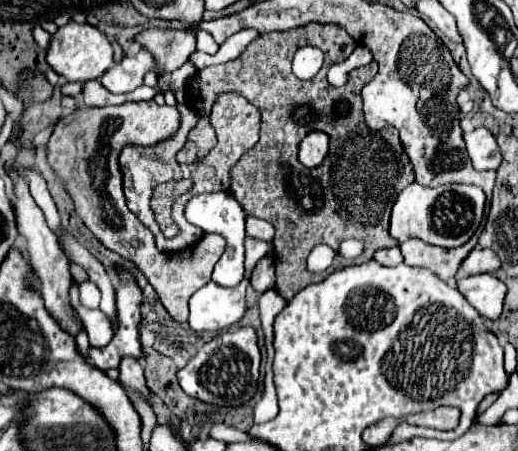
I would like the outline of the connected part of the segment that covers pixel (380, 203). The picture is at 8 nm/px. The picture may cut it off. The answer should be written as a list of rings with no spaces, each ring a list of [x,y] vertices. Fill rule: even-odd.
[[[307,23],[283,33],[259,35],[241,57],[225,65],[205,67],[187,81],[187,105],[203,117],[201,123],[205,123],[205,111],[211,111],[221,91],[239,91],[261,111],[259,143],[231,169],[229,192],[249,215],[261,217],[275,227],[275,261],[287,263],[287,279],[279,279],[283,285],[275,285],[275,289],[287,301],[309,283],[323,281],[335,269],[367,263],[377,249],[399,245],[397,239],[389,235],[391,207],[397,195],[415,181],[415,173],[397,129],[371,131],[363,121],[361,89],[375,77],[377,63],[373,61],[365,67],[357,67],[355,79],[347,81],[343,89],[335,89],[327,83],[327,69],[337,61],[345,61],[355,47],[357,41],[349,37],[343,27]],[[305,45],[321,47],[325,53],[323,69],[311,81],[301,81],[291,71],[295,51]],[[339,99],[347,99],[349,103],[345,115],[335,113],[335,103]],[[311,131],[323,131],[331,137],[329,155],[315,169],[307,169],[297,161],[299,143]],[[349,237],[365,243],[367,249],[363,257],[347,261],[337,253],[333,265],[323,273],[307,271],[305,261],[315,245],[325,243],[339,251],[339,243]]]

